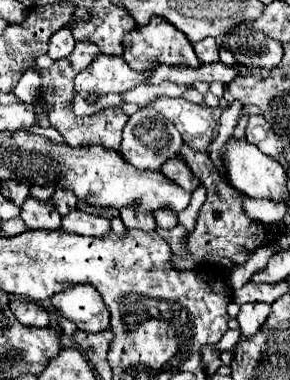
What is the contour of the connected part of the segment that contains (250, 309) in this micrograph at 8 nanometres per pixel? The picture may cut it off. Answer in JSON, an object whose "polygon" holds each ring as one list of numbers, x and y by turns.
{"polygon":[[263,302,243,304,241,312,237,316,239,332,243,336,253,336,261,328,261,324,267,320,269,314,271,314,271,306,269,304,263,304]]}

